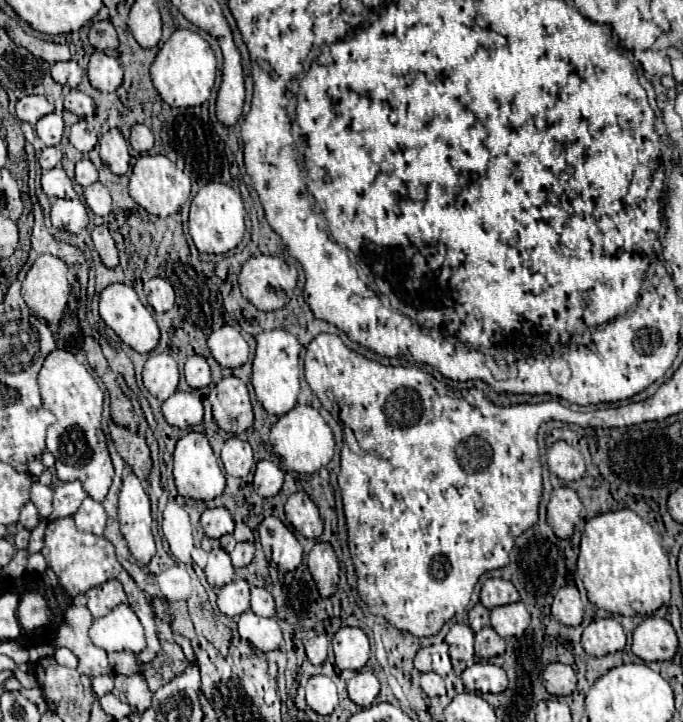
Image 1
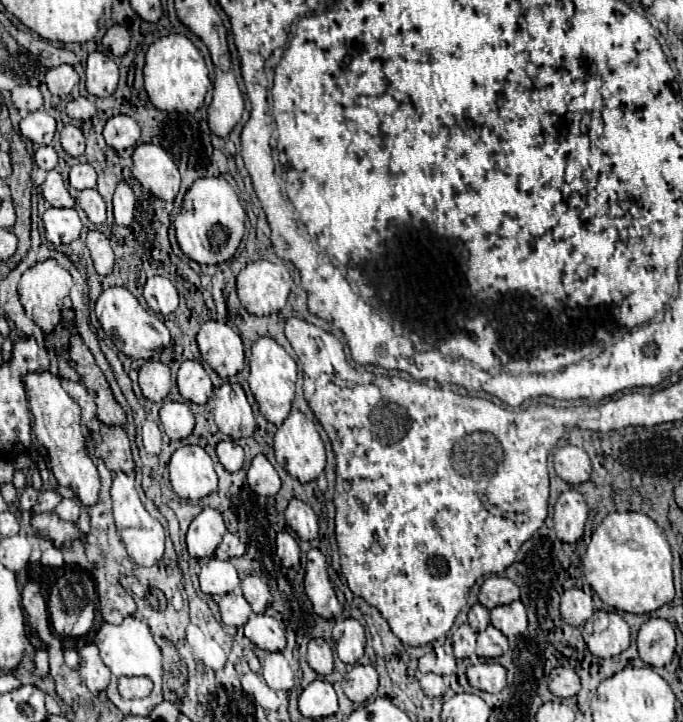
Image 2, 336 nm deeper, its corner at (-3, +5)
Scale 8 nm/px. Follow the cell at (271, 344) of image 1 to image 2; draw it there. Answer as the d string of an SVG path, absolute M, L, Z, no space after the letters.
M261 337L253 343L249 365L251 365L249 387L255 401L259 403L259 411L267 417L267 421L279 427L291 411L291 401L295 395L295 381L297 381L297 365L289 357L289 353L271 337Z

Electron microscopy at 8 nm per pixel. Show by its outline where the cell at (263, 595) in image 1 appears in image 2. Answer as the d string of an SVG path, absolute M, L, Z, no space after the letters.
M249 575L241 581L241 587L243 587L243 595L245 599L249 601L251 609L255 613L265 613L267 605L271 603L271 593L269 593L269 587L255 575Z

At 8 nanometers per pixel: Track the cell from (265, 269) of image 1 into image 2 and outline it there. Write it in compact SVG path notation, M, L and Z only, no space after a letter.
M253 261L237 275L241 305L253 315L271 315L285 307L293 279L283 263Z

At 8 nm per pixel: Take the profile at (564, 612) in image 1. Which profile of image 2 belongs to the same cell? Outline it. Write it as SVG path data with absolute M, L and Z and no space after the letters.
M573 587L561 595L561 615L569 625L585 625L587 619L595 613L591 595Z

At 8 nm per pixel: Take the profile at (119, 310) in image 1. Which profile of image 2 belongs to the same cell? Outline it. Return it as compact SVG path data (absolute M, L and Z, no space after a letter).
M127 287L105 289L97 299L95 315L105 335L117 345L119 351L123 351L131 359L151 359L171 343L171 335L165 323L159 317L155 317L151 311L143 309L137 297L131 291L127 291Z

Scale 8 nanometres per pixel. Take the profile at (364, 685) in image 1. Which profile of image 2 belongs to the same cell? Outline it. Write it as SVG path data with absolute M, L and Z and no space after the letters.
M353 665L353 669L345 675L345 683L343 683L343 689L345 689L345 695L355 703L355 705L361 705L365 703L371 695L377 693L377 685L379 685L379 679L377 679L377 671L373 665Z

